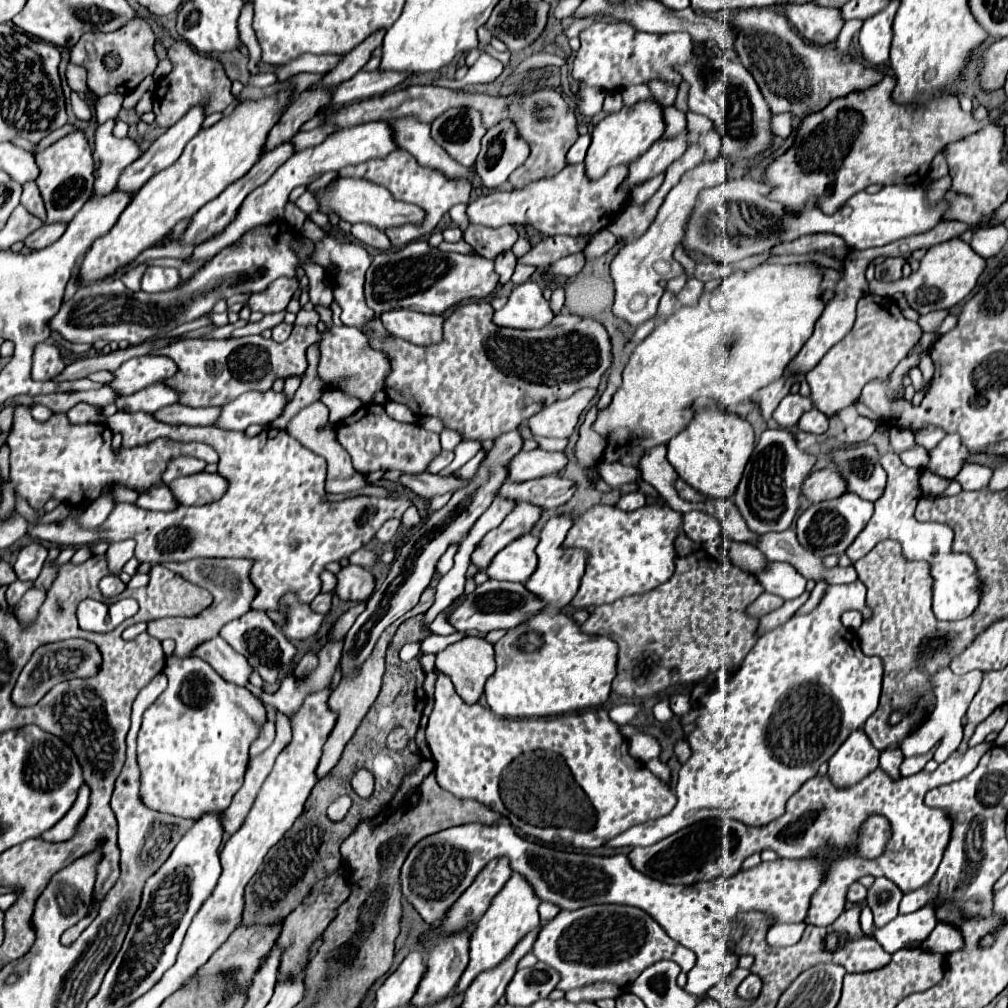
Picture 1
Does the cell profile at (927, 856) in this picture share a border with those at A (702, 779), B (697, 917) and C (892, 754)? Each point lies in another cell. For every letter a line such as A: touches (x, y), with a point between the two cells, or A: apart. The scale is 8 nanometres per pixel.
A: touches (729, 817)
B: touches (676, 884)
C: touches (887, 774)

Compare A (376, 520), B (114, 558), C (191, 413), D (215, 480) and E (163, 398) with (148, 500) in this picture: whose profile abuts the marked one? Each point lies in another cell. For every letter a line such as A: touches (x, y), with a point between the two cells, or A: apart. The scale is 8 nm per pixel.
A: touches (155, 509)
B: apart
C: apart
D: touches (174, 495)
E: apart

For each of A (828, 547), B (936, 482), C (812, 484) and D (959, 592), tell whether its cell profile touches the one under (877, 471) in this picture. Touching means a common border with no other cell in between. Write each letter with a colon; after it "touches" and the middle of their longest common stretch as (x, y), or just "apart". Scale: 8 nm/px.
A: touches (860, 497)
B: apart
C: touches (841, 476)
D: touches (886, 478)

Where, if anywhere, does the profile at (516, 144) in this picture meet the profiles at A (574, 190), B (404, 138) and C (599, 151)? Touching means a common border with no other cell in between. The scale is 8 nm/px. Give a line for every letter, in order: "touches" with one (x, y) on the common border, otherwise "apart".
A: touches (493, 189)
B: touches (475, 172)
C: apart

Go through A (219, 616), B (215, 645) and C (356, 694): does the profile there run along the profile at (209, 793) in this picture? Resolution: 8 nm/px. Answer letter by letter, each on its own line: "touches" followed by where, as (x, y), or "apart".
A: touches (182, 658)
B: touches (217, 671)
C: apart

